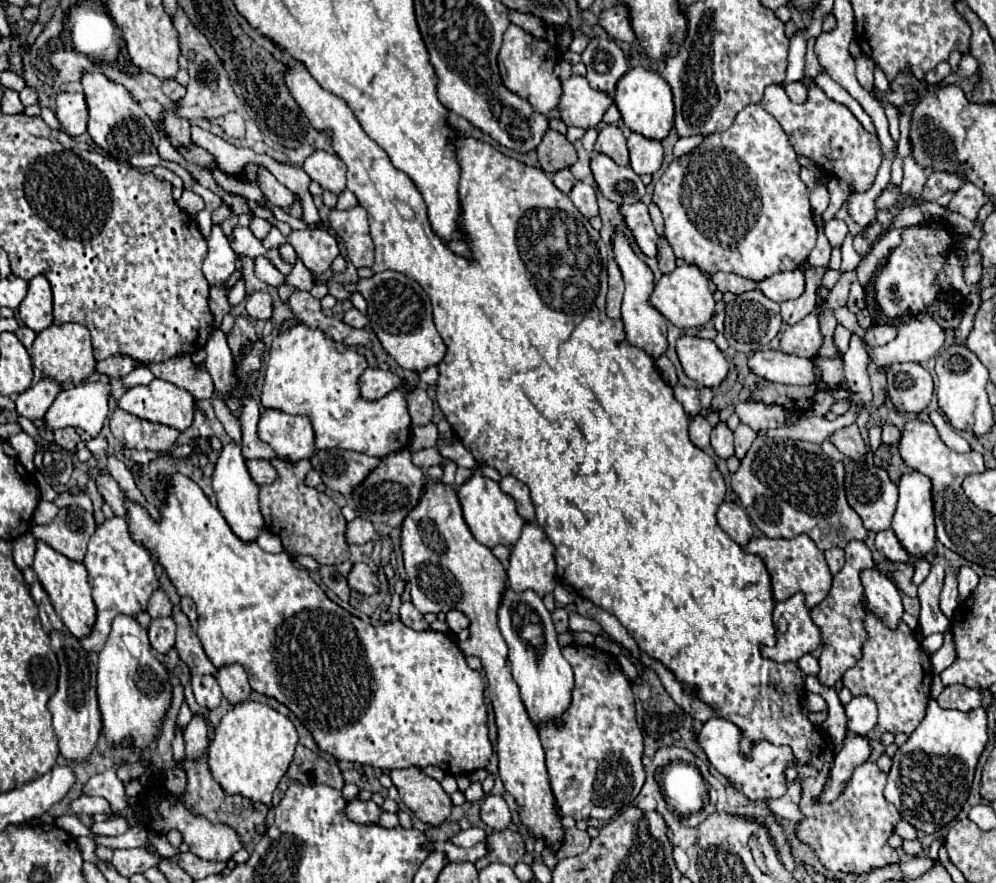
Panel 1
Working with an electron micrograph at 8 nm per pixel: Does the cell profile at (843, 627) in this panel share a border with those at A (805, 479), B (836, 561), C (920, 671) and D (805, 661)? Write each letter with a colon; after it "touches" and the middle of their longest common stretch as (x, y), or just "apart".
A: touches (853, 539)
B: touches (844, 563)
C: touches (860, 648)
D: touches (818, 667)

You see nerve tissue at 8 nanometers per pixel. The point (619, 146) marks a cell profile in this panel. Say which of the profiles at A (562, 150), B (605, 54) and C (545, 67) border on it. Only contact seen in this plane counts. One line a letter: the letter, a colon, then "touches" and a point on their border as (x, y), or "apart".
A: apart
B: apart
C: apart

